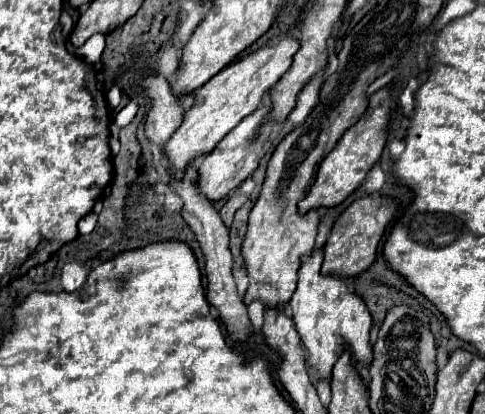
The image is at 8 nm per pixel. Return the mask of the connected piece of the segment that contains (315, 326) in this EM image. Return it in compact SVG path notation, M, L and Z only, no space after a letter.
M322 249L314 251L302 263L302 269L298 271L298 287L288 307L292 311L290 315L294 327L306 349L308 367L314 369L316 379L330 381L332 367L338 361L338 357L344 353L344 349L350 351L352 363L356 363L358 373L362 367L368 367L372 363L372 345L370 345L372 317L366 309L366 303L360 297L356 297L356 293L348 291L346 279L334 275L328 277L320 275L320 265L322 265Z

